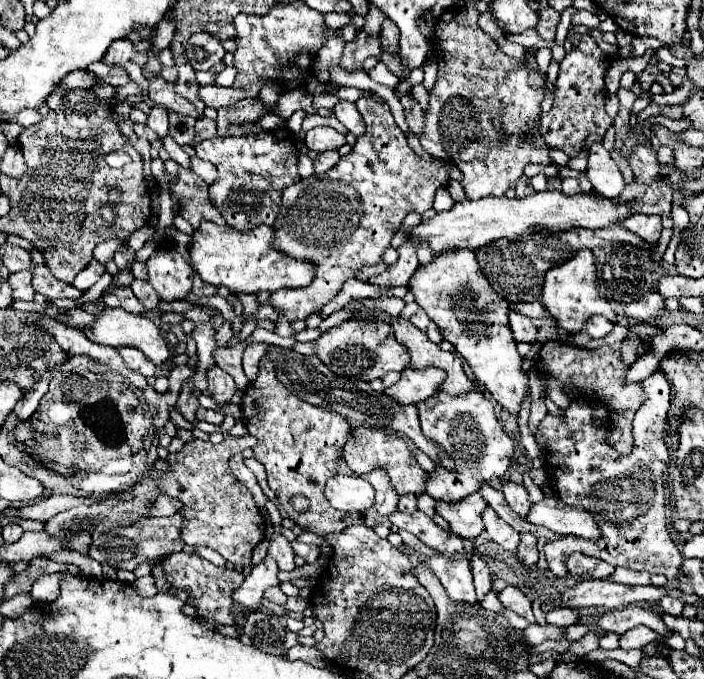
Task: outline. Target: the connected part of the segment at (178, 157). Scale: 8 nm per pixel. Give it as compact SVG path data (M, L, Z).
M167 135L167 137L163 137L163 147L165 147L165 151L169 153L169 157L175 161L175 163L179 163L181 167L189 167L189 155L175 143L175 139L171 137L171 135Z

